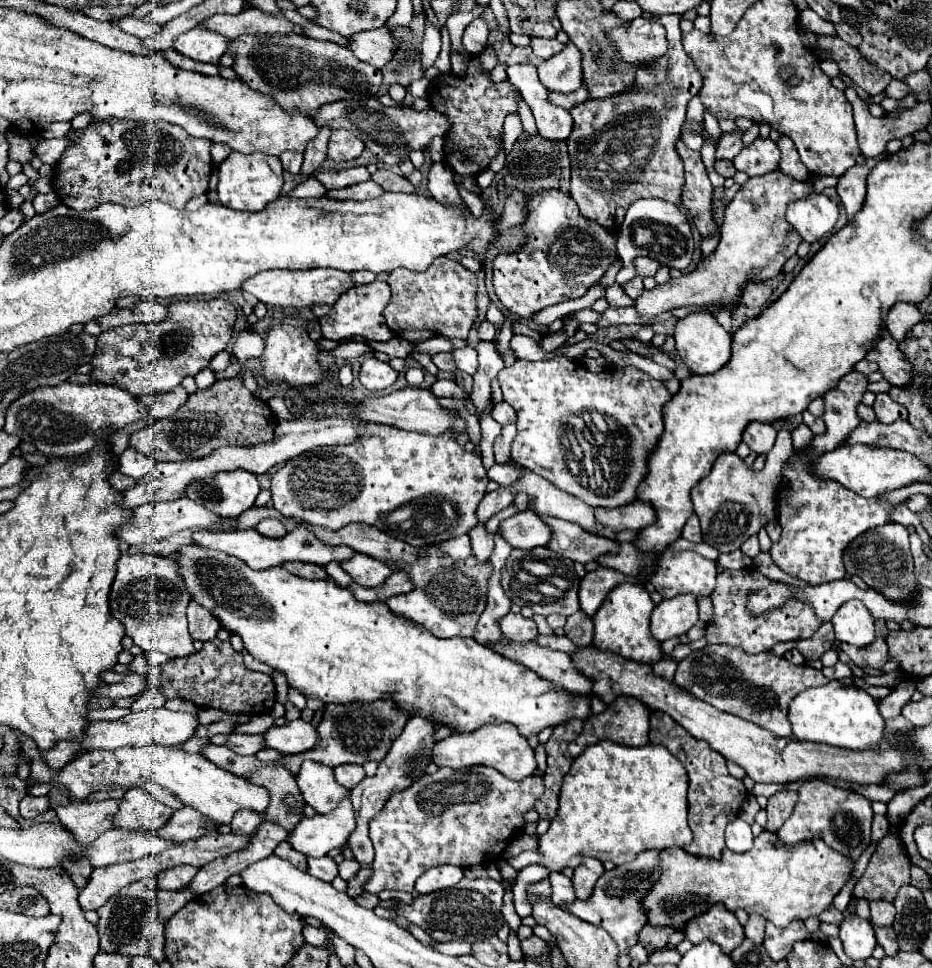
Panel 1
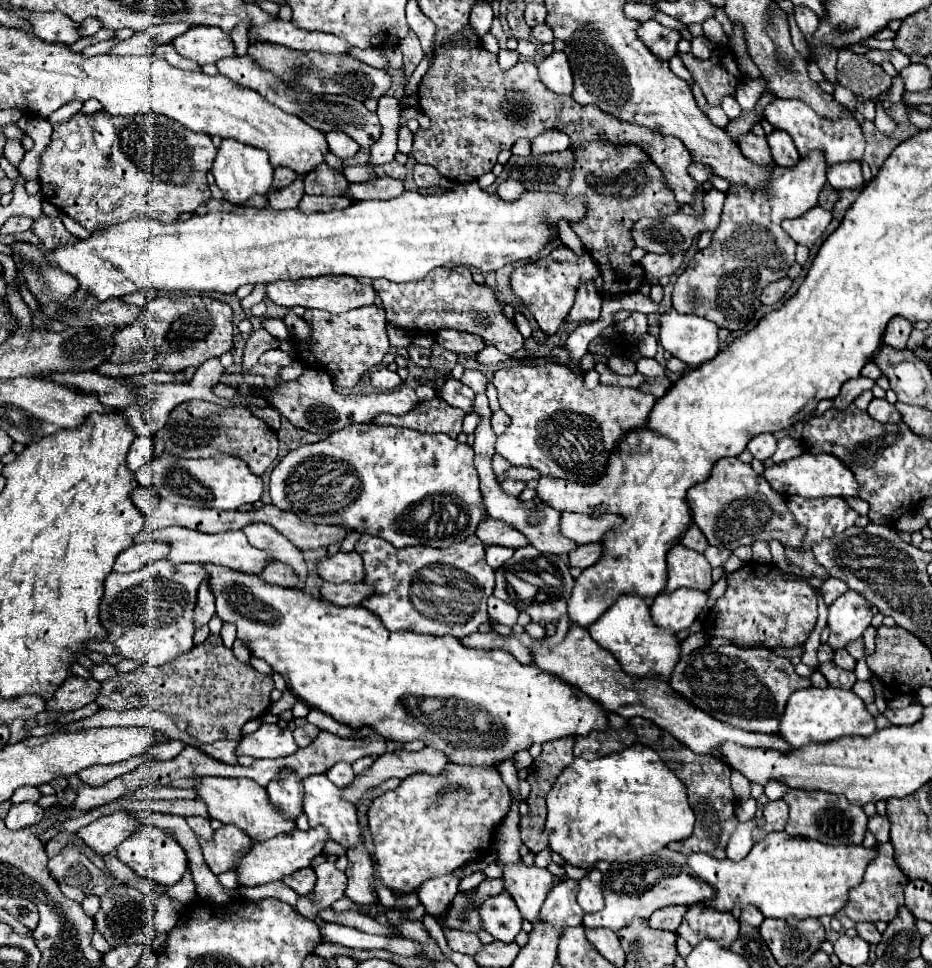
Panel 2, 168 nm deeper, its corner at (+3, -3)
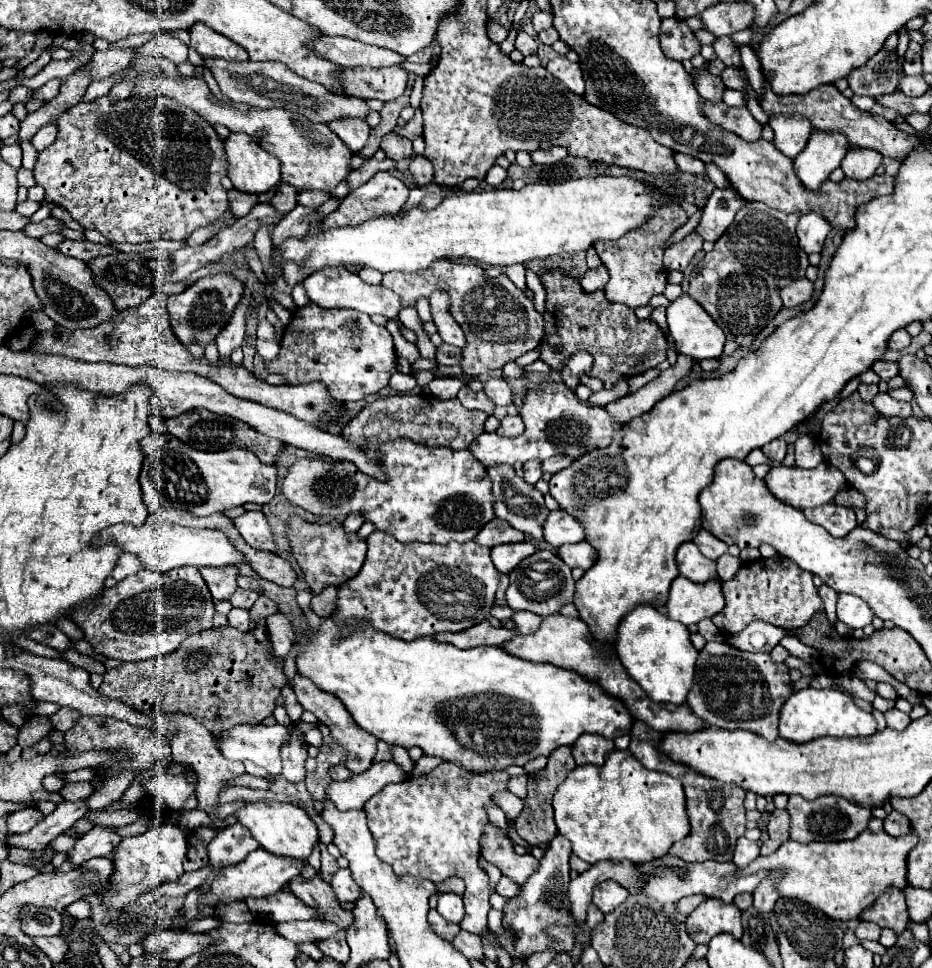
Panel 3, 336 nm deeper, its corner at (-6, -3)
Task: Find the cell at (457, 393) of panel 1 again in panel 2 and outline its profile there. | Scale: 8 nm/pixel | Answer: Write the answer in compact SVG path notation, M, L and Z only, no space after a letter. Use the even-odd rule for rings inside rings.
M449 378L443 388L441 388L441 398L453 406L453 408L461 408L465 410L467 414L473 412L473 402L475 402L475 392L471 388L467 388L465 384L461 384L459 380L455 378Z

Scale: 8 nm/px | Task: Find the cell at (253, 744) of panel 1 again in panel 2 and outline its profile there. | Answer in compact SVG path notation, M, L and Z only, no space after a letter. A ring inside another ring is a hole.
M219 740L213 744L195 744L195 748L201 750L203 754L215 758L215 760L221 760L223 764L237 764L237 754L235 754L237 740Z

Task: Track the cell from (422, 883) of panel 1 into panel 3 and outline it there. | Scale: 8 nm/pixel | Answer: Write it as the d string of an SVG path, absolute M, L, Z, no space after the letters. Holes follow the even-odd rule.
M454 892L438 894L438 908L436 908L448 922L460 922L464 916L464 902Z

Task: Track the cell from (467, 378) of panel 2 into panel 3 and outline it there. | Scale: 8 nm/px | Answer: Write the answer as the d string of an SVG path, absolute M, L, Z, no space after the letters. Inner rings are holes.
M490 378L484 382L484 394L498 406L506 406L512 402L512 390L506 380Z

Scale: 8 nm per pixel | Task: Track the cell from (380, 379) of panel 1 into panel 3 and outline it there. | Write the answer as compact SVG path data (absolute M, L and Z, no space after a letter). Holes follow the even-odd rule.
M394 372L392 378L390 378L390 388L394 388L396 392L410 392L410 390L416 388L416 380L410 374Z

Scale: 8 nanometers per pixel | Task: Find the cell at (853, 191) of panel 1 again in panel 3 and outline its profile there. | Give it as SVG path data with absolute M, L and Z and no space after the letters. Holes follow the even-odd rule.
M860 148L856 152L848 152L844 156L840 168L844 170L846 178L866 180L866 178L870 178L876 172L876 168L880 166L880 160L882 160L882 156L876 150Z

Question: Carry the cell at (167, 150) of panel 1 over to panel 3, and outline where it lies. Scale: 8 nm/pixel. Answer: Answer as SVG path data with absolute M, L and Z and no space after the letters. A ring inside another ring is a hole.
M102 96L90 104L76 104L74 108L66 110L58 120L58 136L56 140L44 148L38 154L36 166L34 166L34 178L36 184L44 186L46 190L46 200L66 208L70 212L70 216L82 226L82 228L94 228L100 234L104 234L108 240L112 242L130 242L130 244L140 244L140 242L148 242L148 240L184 240L188 238L196 228L210 224L212 220L216 220L218 216L222 216L228 210L228 200L226 200L226 188L220 184L220 180L226 176L228 168L226 168L226 150L224 150L224 142L220 140L220 136L214 132L214 128L200 120L196 116L196 112L176 104L174 100L164 100L164 96L160 96L160 100L120 100L114 102L108 96Z

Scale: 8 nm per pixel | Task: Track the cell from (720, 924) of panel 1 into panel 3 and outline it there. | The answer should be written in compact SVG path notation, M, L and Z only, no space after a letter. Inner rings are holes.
M706 898L688 918L686 928L688 936L696 944L708 944L712 936L728 932L736 940L742 938L742 922L740 910L734 904L722 904L720 900Z

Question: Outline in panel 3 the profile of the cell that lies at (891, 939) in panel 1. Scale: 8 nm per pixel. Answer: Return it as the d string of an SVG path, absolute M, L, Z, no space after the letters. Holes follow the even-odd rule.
M860 922L860 926L856 928L856 936L858 940L878 940L880 938L880 926L872 924L872 922Z

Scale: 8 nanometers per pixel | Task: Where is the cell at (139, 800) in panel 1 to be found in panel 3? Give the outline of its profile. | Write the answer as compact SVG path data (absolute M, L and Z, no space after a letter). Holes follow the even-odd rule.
M94 826L88 834L84 834L72 852L68 854L70 862L76 866L84 860L90 860L94 856L108 856L114 852L114 848L122 842L122 836L116 834L110 826Z

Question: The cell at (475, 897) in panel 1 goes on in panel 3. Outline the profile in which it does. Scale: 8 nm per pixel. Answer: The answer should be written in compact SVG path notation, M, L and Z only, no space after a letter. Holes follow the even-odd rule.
M502 876L502 878L500 878L500 882L496 884L496 892L498 892L498 894L502 894L502 896L516 896L516 894L518 894L518 890L520 890L520 886L512 884L512 880L508 880L506 876Z

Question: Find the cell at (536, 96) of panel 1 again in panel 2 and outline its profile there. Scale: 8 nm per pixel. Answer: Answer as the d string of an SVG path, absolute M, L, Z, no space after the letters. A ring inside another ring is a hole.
M545 130L531 142L531 154L547 154L547 152L563 152L569 148L569 136L561 130Z

